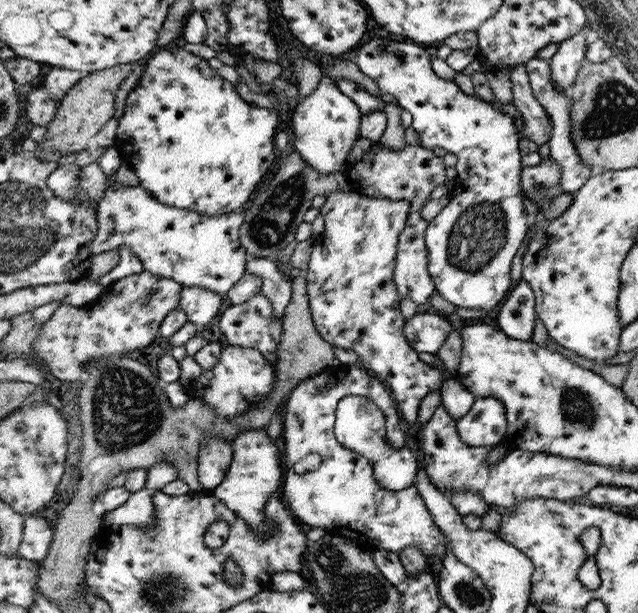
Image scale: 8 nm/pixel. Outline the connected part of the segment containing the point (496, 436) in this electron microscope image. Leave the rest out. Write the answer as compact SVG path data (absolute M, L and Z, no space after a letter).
M493 397L476 398L471 411L457 421L463 442L471 446L501 443L508 432L506 406Z

